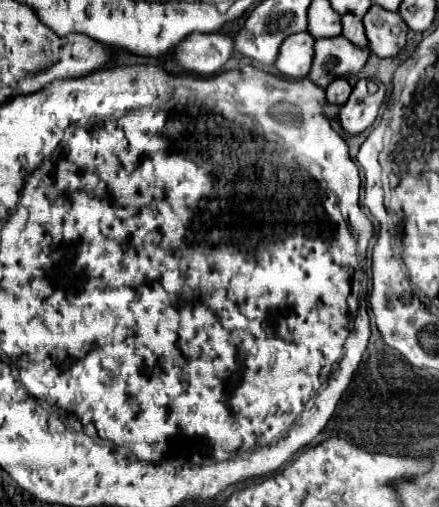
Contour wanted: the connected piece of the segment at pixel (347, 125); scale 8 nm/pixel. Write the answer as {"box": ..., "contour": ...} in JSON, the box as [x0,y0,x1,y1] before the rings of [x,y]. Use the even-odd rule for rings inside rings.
{"box":[339,78,387,134],"contour":[[[365,78],[359,80],[347,104],[341,106],[339,112],[339,122],[343,130],[349,134],[361,134],[363,130],[367,130],[375,122],[379,108],[385,102],[385,96],[387,90],[383,82],[365,80]]]}

